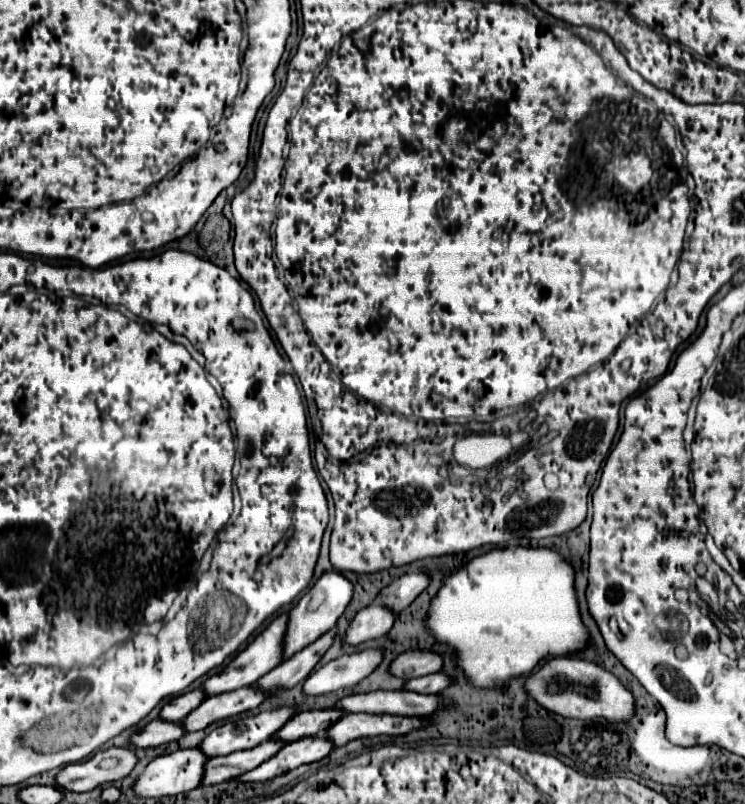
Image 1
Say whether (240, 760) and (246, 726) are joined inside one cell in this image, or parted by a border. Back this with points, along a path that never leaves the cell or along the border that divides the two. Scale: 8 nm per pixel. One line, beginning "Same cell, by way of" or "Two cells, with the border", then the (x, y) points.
Two cells, with the border (208, 758), (230, 755), (235, 751), (254, 749), (255, 747), (261, 745), (261, 743), (270, 740)

